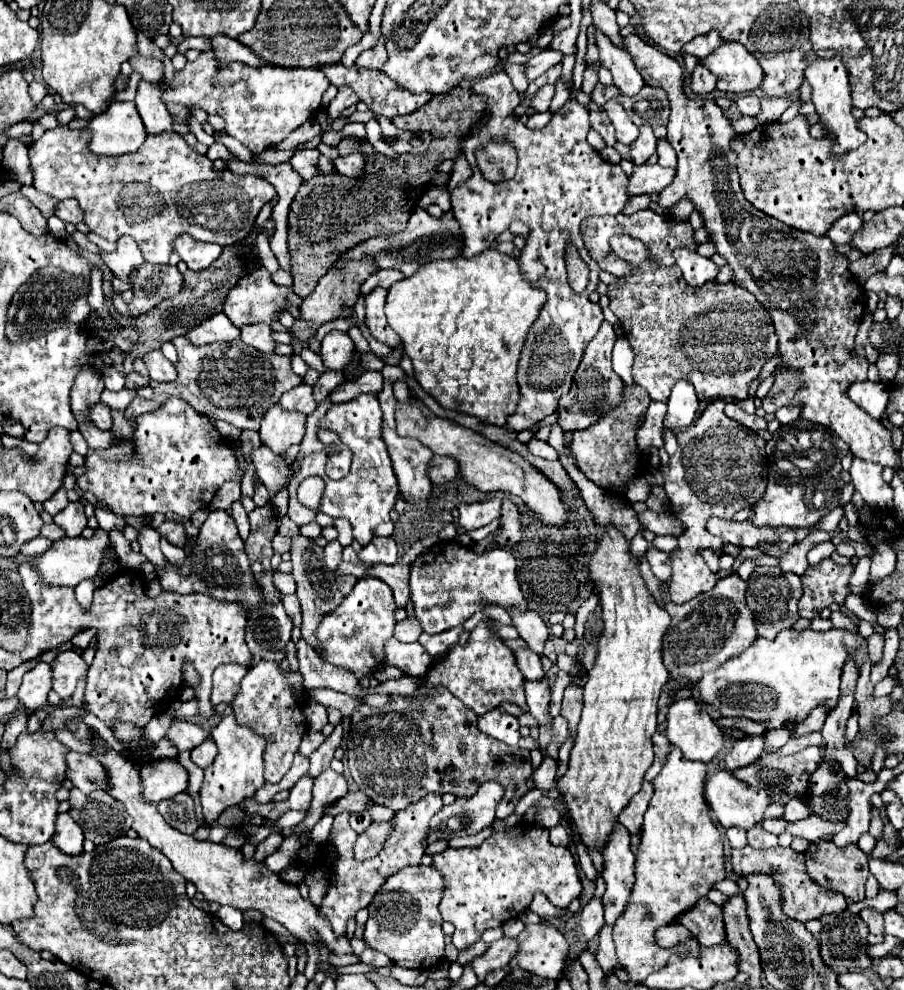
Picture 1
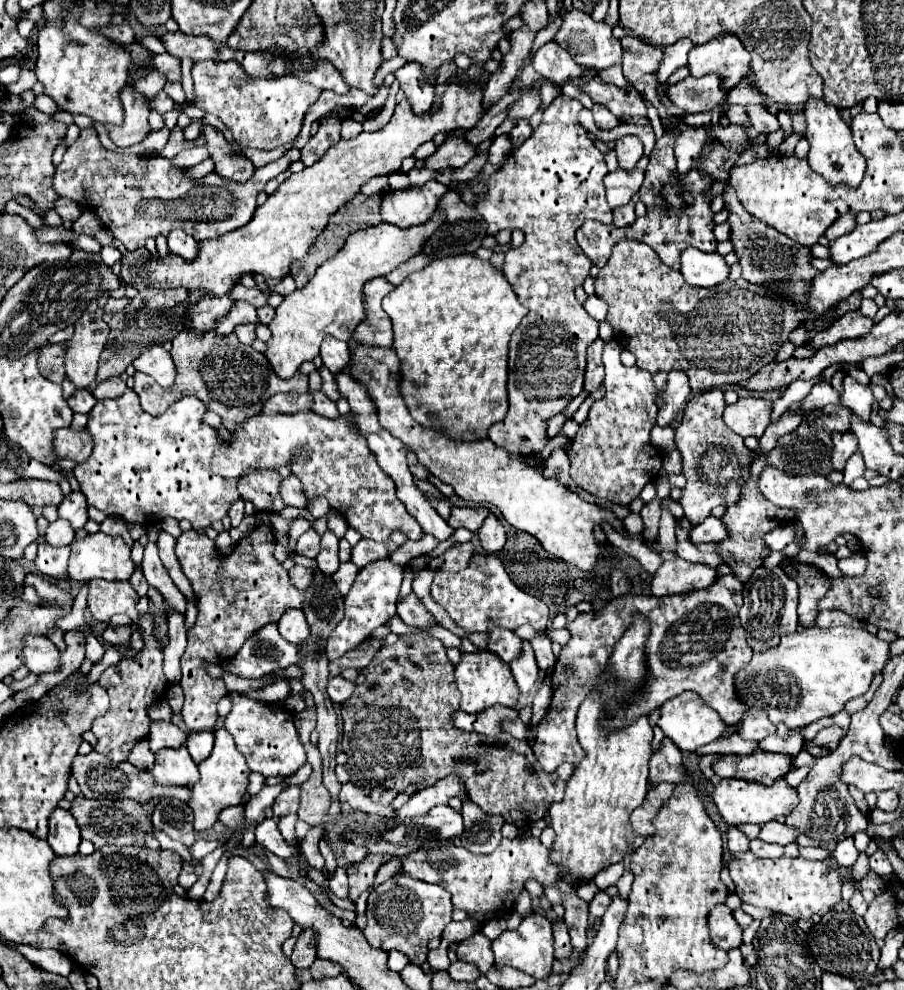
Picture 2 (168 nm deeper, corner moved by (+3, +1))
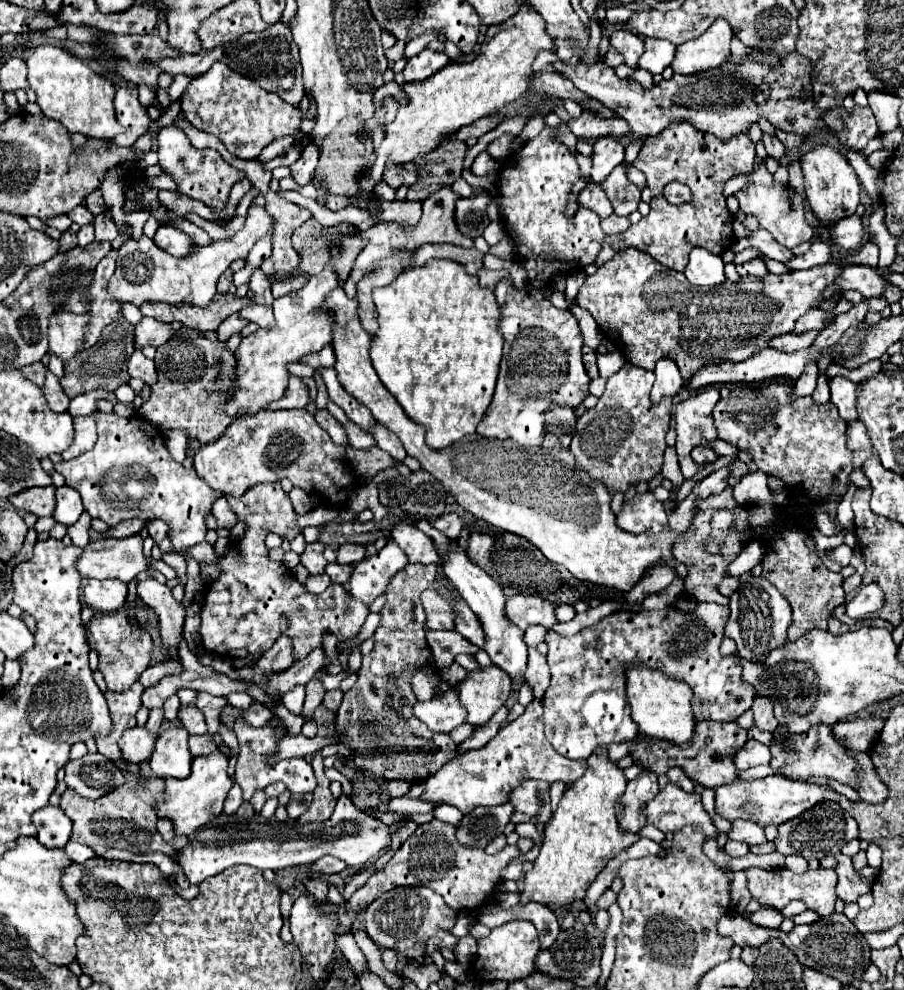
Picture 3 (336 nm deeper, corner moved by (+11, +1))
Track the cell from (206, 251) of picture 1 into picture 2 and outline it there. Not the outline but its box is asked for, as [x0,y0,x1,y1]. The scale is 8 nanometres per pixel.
[168,229,198,259]

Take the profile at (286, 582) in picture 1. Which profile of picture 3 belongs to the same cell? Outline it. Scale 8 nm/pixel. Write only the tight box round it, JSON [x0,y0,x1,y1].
[304,573,330,595]

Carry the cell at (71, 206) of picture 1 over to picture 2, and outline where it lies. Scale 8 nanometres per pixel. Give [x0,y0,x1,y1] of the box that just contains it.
[72,211,102,235]

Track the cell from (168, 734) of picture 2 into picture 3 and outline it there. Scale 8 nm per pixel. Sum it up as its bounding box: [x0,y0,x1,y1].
[120,727,158,763]

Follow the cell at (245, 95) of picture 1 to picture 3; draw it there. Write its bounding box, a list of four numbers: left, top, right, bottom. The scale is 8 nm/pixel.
[180,63,302,159]

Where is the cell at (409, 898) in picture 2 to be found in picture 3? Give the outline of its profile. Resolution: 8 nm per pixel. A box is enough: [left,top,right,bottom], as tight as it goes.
[364,887,456,961]

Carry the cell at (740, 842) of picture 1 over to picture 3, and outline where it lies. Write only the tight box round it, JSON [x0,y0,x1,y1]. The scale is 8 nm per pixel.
[726,839,748,857]

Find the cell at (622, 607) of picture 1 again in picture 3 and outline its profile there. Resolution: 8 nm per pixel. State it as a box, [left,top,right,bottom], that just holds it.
[524,745,640,907]

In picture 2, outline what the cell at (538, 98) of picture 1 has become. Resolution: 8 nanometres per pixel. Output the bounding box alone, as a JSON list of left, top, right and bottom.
[508,91,540,119]

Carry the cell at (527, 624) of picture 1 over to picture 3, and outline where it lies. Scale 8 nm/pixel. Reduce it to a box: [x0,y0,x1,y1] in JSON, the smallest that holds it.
[524,647,550,699]

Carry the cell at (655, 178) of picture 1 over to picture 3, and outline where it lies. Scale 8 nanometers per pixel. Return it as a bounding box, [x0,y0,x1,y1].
[578,183,614,219]

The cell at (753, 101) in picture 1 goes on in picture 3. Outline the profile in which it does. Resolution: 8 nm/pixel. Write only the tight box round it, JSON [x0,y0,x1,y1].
[762,133,786,159]

